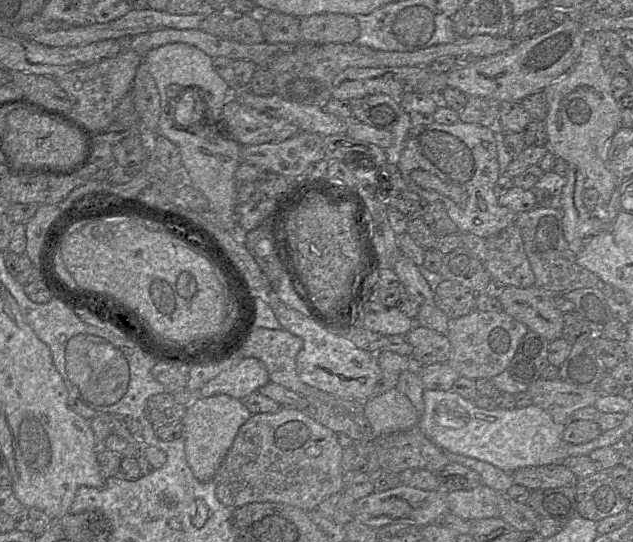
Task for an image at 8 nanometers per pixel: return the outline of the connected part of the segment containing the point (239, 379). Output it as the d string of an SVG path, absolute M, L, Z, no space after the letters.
M248 357L233 363L198 390L190 390L186 386L170 393L178 404L188 406L198 399L220 394L241 400L268 382L269 374L265 365L257 358Z

